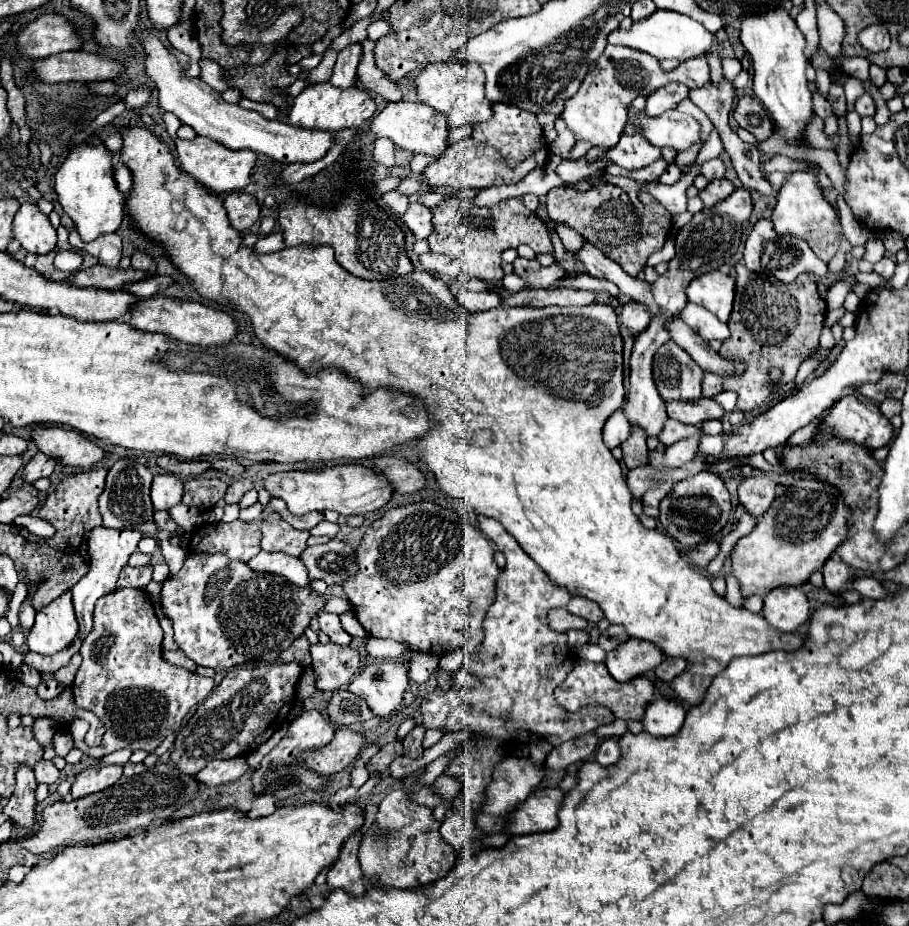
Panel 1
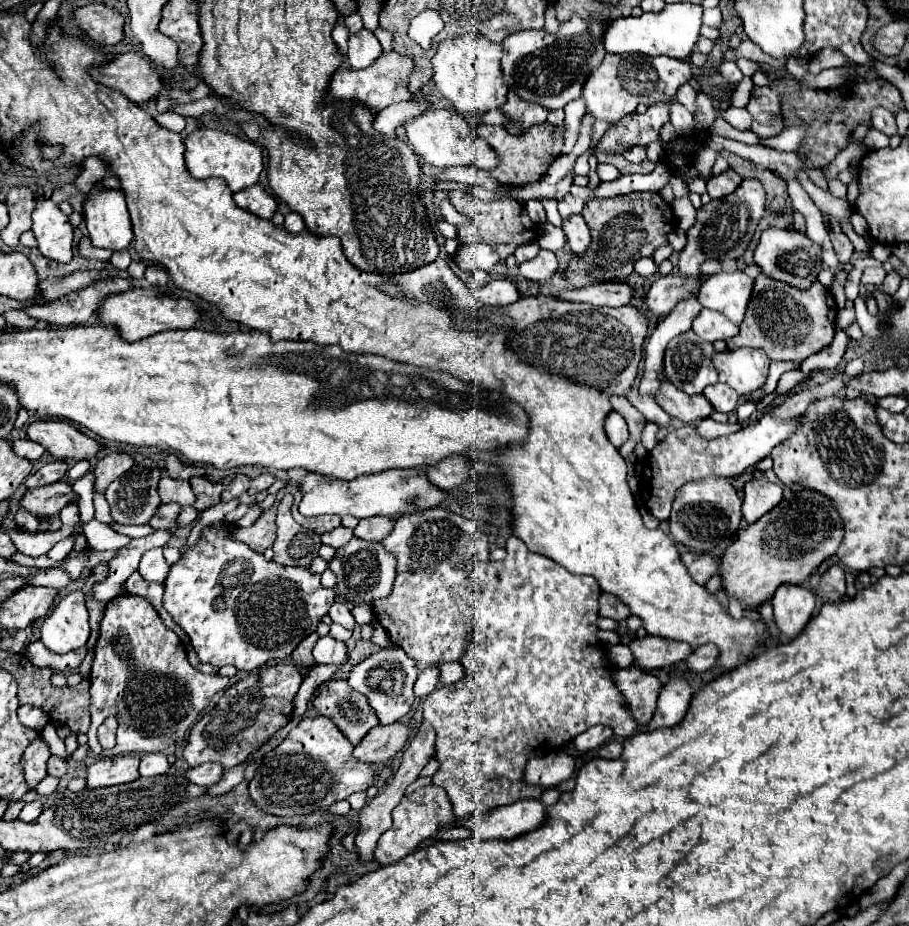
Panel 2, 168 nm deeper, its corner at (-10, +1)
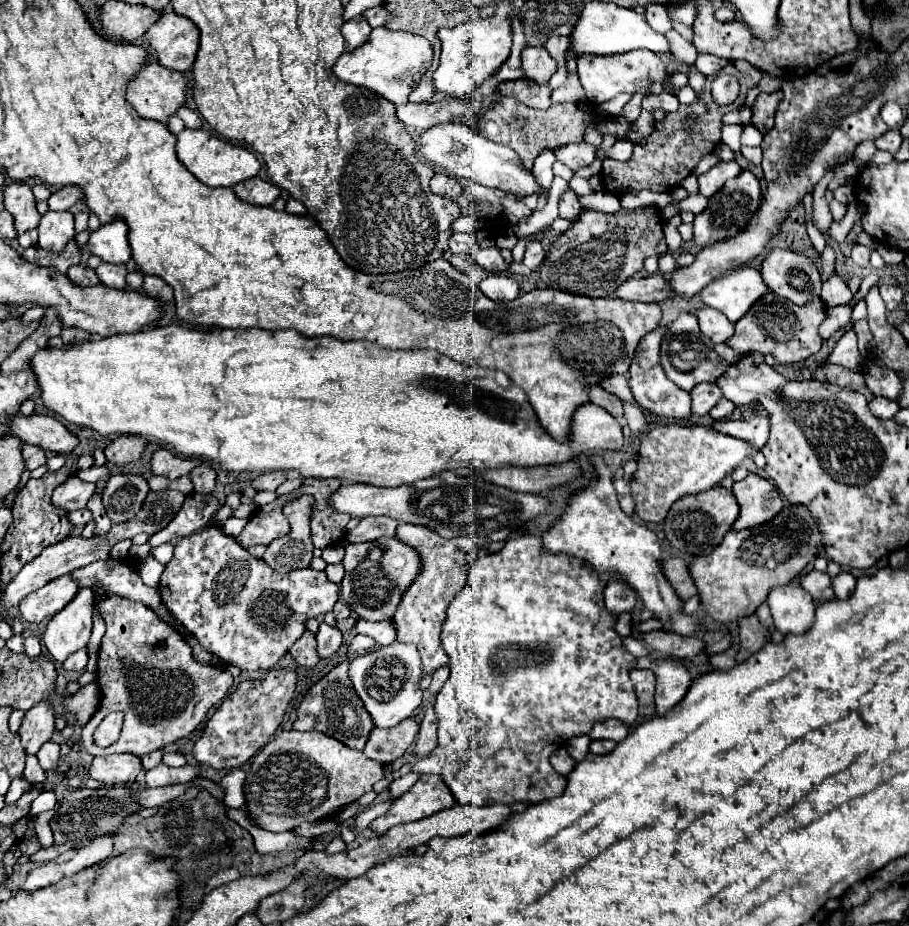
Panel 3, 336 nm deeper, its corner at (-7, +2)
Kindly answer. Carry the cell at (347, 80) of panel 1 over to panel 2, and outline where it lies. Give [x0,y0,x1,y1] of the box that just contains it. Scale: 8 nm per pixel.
[347,29,381,69]

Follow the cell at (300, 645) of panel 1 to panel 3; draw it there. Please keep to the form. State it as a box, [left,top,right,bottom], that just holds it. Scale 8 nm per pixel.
[290,632,318,668]

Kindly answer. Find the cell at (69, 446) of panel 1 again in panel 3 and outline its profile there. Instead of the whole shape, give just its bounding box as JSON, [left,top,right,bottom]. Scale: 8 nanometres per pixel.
[10,414,78,454]

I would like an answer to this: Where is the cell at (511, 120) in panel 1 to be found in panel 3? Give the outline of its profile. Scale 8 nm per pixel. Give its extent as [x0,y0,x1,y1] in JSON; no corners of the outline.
[498,80,550,110]

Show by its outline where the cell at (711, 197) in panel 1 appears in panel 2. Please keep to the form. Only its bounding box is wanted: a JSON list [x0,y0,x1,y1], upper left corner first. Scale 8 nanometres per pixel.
[707,169,743,199]

